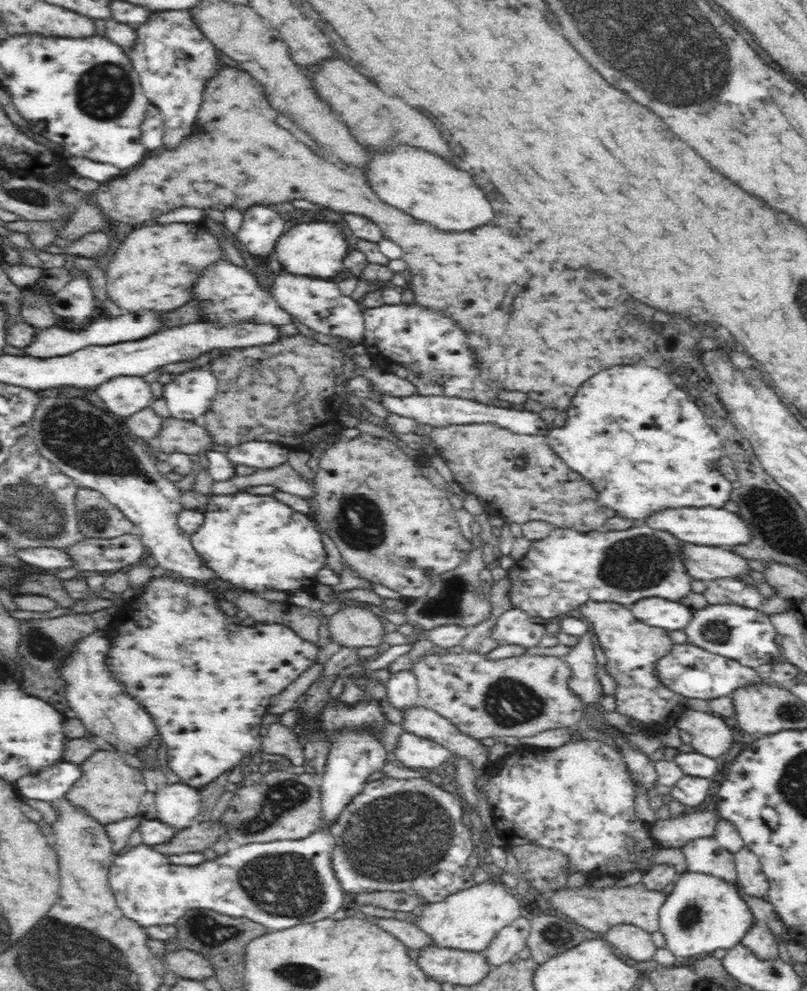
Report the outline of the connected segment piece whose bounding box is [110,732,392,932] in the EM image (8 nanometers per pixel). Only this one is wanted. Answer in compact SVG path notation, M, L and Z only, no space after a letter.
M340 734L330 748L326 770L322 774L320 794L322 794L322 826L304 840L282 840L282 842L268 842L268 844L246 844L246 846L232 846L224 856L208 856L206 862L198 866L174 866L170 864L168 856L154 850L152 846L136 846L116 860L110 866L110 888L122 908L124 916L136 922L142 928L162 928L174 926L186 912L190 910L214 910L224 916L234 916L236 920L254 920L274 932L290 930L300 924L314 924L318 920L330 918L334 912L348 906L348 894L344 892L340 880L336 878L334 870L334 850L336 838L332 834L334 824L346 812L346 806L364 792L368 778L374 772L382 772L386 762L392 760L392 754L384 750L376 738L370 734Z

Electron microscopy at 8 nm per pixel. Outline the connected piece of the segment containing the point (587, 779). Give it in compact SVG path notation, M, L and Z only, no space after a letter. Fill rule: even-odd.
M572 740L554 750L534 750L530 746L516 748L514 754L506 756L510 762L502 762L498 770L490 766L482 788L486 790L488 804L492 808L492 818L496 832L506 840L508 848L536 844L544 848L560 850L568 856L572 872L586 872L596 876L620 878L630 872L654 870L652 856L660 850L648 832L648 824L636 818L636 782L628 772L624 756L612 746L600 740Z

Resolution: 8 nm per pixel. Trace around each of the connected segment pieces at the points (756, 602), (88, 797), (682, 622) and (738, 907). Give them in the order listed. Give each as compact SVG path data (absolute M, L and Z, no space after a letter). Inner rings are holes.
M714 580L704 582L704 598L710 606L714 604L736 604L750 610L758 610L764 602L764 596L758 592L756 584L744 584L742 580Z
M98 750L92 754L92 758L88 758L80 766L84 770L84 776L66 794L70 804L82 808L88 816L96 818L104 826L116 824L116 822L126 820L126 818L138 818L138 806L144 800L148 786L144 782L144 772L138 768L130 768L124 762L122 752Z
M646 598L630 606L636 620L644 622L648 628L664 630L686 630L694 618L694 610L682 606L680 602L670 602L662 598Z
M684 872L660 908L660 932L666 940L666 948L680 960L708 952L714 954L722 948L730 952L742 944L754 924L756 918L734 886L696 872Z

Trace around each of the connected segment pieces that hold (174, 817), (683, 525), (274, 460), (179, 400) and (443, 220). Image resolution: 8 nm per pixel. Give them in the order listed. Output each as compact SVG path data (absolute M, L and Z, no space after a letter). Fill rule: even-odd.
M170 784L162 788L156 798L156 812L158 820L176 828L190 828L196 824L196 816L202 810L200 794L196 788L190 788L186 784Z
M686 508L686 510L668 510L668 512L658 512L646 520L642 520L642 524L646 524L648 528L654 530L668 530L670 534L674 534L678 540L682 540L684 544L694 544L694 546L710 546L710 548L732 548L732 546L746 546L752 542L752 532L750 528L744 524L744 520L734 514L728 512L724 508Z
M248 442L242 446L228 448L226 454L234 466L244 464L258 472L258 470L272 470L278 468L280 464L286 464L290 448L284 448L278 442Z
M194 368L178 374L164 386L164 400L170 410L170 418L176 420L202 420L210 410L218 392L218 378L208 368Z
M402 146L384 154L372 154L372 164L366 176L382 202L400 208L442 232L472 232L494 218L492 204L468 172L448 166L446 160L420 148Z

